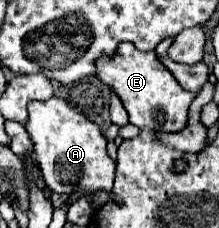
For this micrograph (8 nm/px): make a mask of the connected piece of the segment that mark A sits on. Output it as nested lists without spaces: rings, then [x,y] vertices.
[[[50,98],[46,102],[30,102],[28,104],[28,124],[26,130],[34,142],[34,156],[36,162],[40,166],[42,178],[44,178],[44,186],[54,192],[54,194],[62,194],[62,196],[72,196],[72,194],[80,194],[90,198],[96,192],[110,192],[112,184],[114,184],[114,174],[116,174],[116,162],[108,156],[106,152],[106,138],[102,136],[100,128],[84,118],[84,114],[72,110],[62,98]]]

